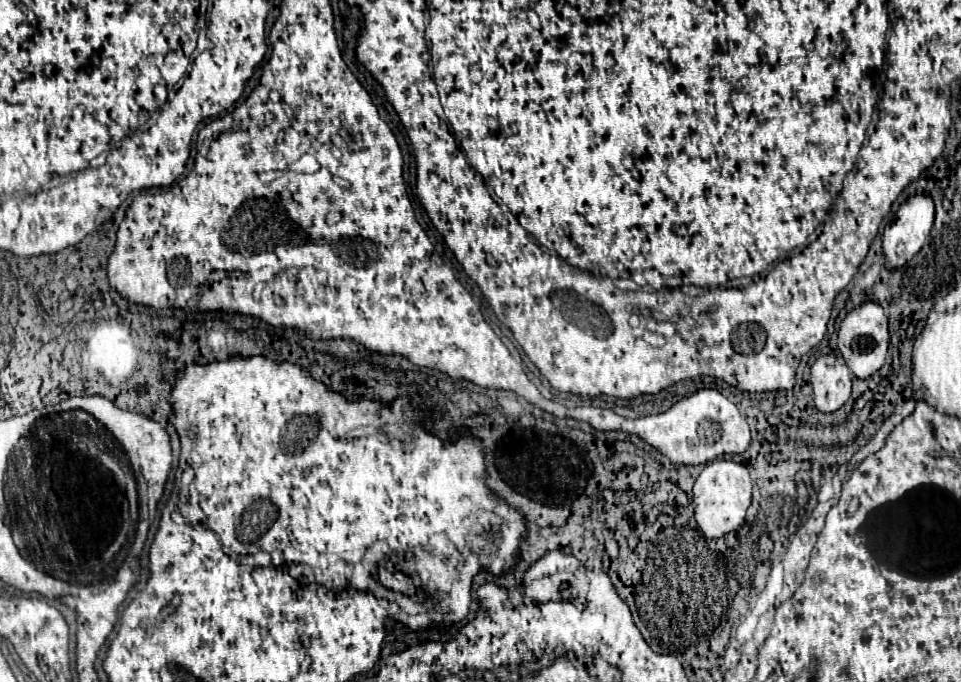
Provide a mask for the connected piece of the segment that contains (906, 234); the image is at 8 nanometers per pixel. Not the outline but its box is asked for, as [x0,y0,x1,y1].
[883,195,935,271]

